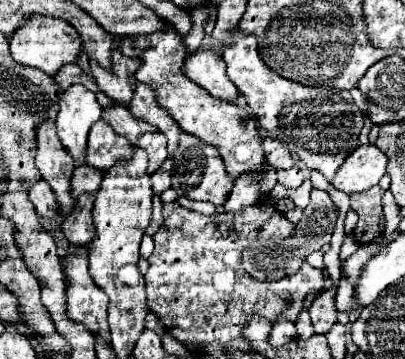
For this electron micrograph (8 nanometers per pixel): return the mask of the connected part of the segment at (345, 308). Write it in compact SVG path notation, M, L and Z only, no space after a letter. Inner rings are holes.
M341 267L341 277L339 281L339 288L336 294L336 309L338 311L350 314L352 309L352 296L354 293L353 286L348 282L347 278L343 276L343 269Z

